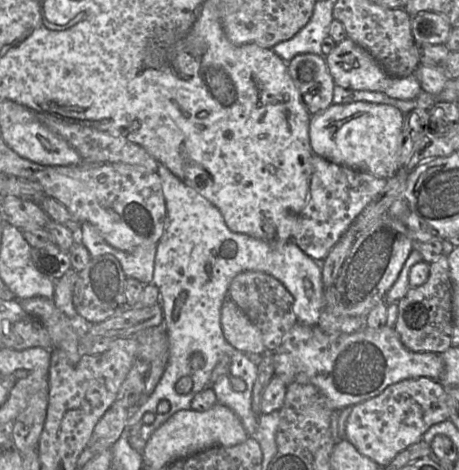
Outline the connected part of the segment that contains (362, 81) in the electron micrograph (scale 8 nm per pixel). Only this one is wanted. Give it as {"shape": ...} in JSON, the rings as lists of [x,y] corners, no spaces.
{"shape":[[[350,38],[337,43],[324,58],[335,84],[345,89],[384,92],[391,84],[392,77]]]}

